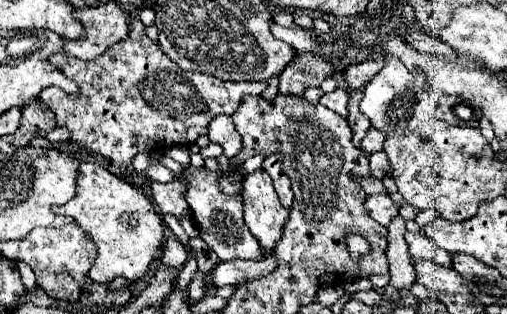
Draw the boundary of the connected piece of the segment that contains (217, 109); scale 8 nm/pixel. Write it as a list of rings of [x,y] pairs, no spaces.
[[[129,19],[129,35],[127,39],[113,45],[107,53],[93,61],[81,61],[77,57],[67,57],[57,53],[51,57],[53,65],[63,71],[65,77],[77,83],[79,93],[69,95],[63,89],[47,87],[41,91],[41,101],[49,105],[57,117],[59,127],[67,127],[71,131],[71,139],[79,145],[87,147],[93,153],[99,153],[115,163],[129,165],[129,161],[137,153],[155,153],[161,149],[169,149],[175,145],[189,147],[195,143],[197,133],[207,133],[211,119],[219,113],[231,115],[245,95],[261,95],[267,83],[231,83],[221,81],[211,75],[201,75],[195,71],[183,71],[177,63],[169,61],[169,57],[161,51],[161,47],[145,35],[145,25],[139,19]]]

